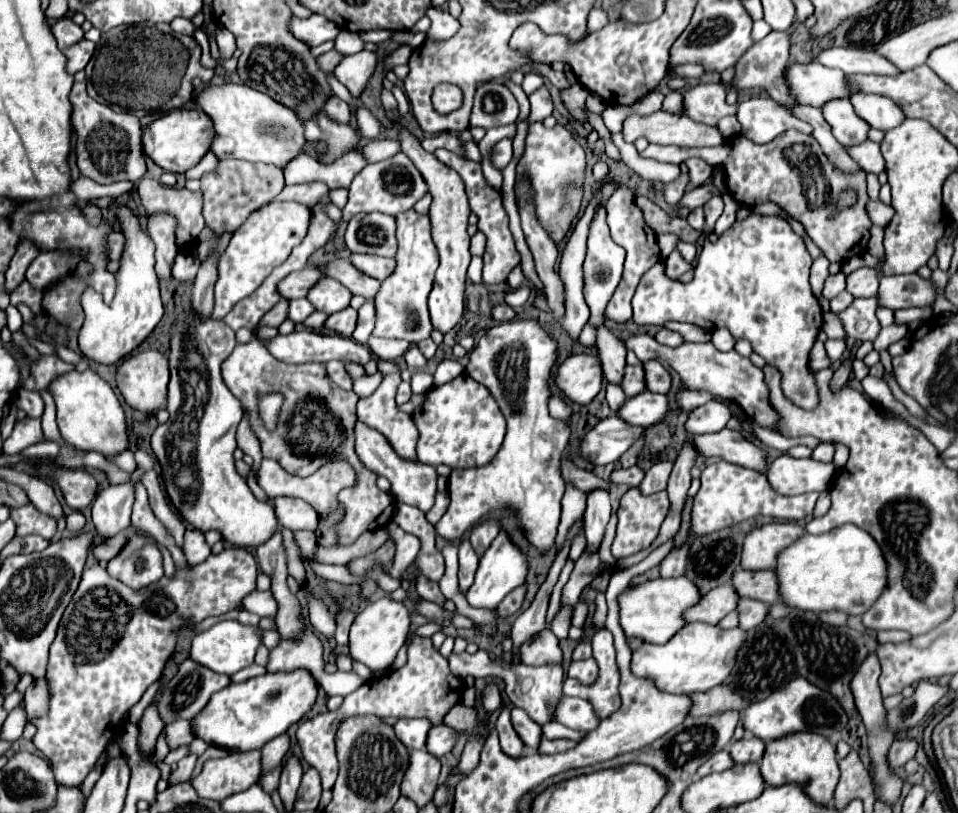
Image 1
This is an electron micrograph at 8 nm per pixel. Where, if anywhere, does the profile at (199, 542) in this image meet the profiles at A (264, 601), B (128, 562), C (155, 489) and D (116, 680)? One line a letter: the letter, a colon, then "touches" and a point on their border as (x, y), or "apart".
A: apart
B: apart
C: touches (183, 535)
D: touches (200, 562)

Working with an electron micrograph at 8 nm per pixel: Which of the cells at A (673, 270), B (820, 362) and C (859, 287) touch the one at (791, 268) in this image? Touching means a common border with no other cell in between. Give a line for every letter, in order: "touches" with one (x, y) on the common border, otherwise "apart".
A: touches (666, 274)
B: touches (809, 355)
C: apart

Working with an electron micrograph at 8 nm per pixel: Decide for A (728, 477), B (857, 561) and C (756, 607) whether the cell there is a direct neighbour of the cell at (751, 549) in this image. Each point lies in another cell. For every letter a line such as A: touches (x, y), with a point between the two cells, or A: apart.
A: touches (785, 521)
B: touches (786, 548)
C: apart

